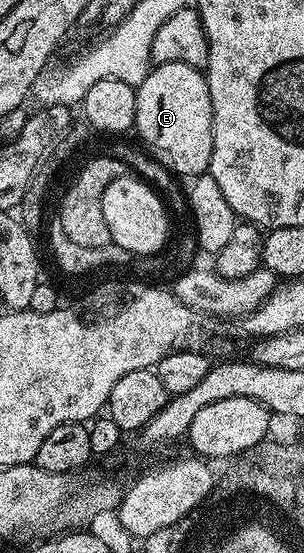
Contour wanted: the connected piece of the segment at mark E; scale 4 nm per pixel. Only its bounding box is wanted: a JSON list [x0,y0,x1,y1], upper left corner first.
[135,63,214,177]

